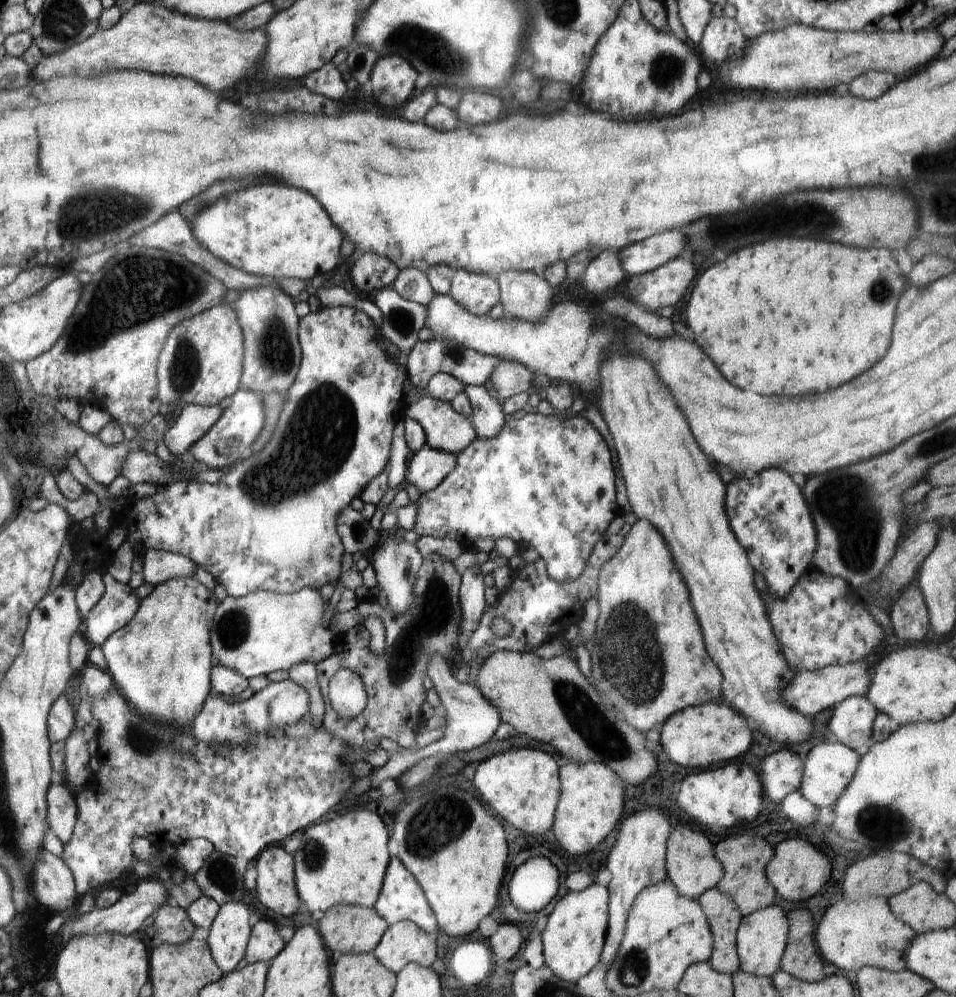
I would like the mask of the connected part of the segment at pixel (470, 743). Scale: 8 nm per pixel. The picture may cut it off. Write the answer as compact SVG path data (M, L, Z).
M432 653L427 662L426 676L432 681L434 690L441 698L442 706L446 709L446 725L444 736L440 740L419 750L422 758L432 755L443 755L448 757L457 751L472 750L484 744L495 736L496 729L501 720L498 709L491 704L478 687L474 684L461 683L454 677L454 667L440 653Z

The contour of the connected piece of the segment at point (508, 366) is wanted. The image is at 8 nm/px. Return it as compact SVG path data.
M502 359L490 375L493 387L502 398L510 398L520 392L528 392L534 387L533 378L536 376L521 362Z

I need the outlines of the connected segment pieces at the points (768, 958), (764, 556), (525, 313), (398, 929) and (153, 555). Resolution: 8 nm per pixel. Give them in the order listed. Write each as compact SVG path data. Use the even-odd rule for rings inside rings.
M772 904L743 916L737 930L739 969L759 977L772 977L773 974L776 974L780 970L781 960L787 945L788 931L787 914L779 905Z
M762 470L750 480L738 478L726 486L726 514L736 540L746 550L754 570L764 576L772 598L786 598L810 564L817 546L804 490L782 470Z
M506 271L500 273L496 280L499 284L504 318L517 319L532 324L541 323L546 318L553 306L554 292L544 278L538 277L530 271Z
M400 921L389 925L373 953L396 974L408 963L431 967L436 960L436 943L414 922Z
M147 549L143 558L143 582L156 586L170 579L195 574L194 562L167 550Z

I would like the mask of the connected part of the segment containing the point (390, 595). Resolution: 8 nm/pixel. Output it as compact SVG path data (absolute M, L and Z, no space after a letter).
M387 539L376 544L372 553L368 554L368 559L376 573L377 585L386 593L388 605L398 617L404 617L415 601L413 588L417 579L417 572L423 563L418 548L414 543L405 540L398 542L396 539Z

